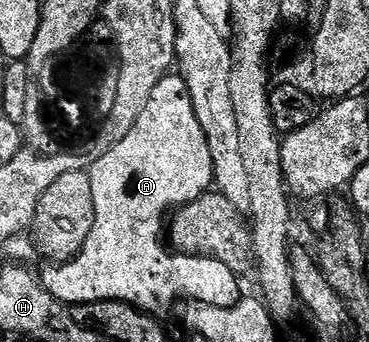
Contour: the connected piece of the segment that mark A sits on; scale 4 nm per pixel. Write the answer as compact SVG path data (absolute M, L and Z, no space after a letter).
M167 74L156 86L156 90L150 99L150 107L147 112L142 115L140 122L136 122L134 129L132 129L120 142L116 142L116 146L105 149L101 155L102 157L95 162L94 168L92 164L94 200L98 205L98 217L94 223L94 229L92 230L92 234L88 238L85 247L82 248L81 252L79 252L73 260L68 260L59 263L57 266L51 267L54 269L52 269L47 276L44 276L44 283L46 287L49 288L50 293L53 294L57 300L61 300L62 303L71 306L91 304L92 302L100 302L101 300L123 300L129 304L135 304L137 308L142 308L145 312L152 312L155 314L161 313L161 308L172 307L177 300L194 300L190 302L197 302L198 304L215 304L216 306L232 306L233 304L238 303L240 299L240 293L238 293L238 280L240 280L239 273L233 272L233 270L224 262L213 260L207 256L192 256L183 254L178 250L171 251L167 241L164 239L164 220L162 224L162 215L164 215L166 211L169 213L171 210L177 210L184 204L193 204L194 201L201 200L207 192L211 191L212 185L214 184L212 150L209 146L209 139L200 124L200 118L194 109L194 103L190 97L190 90L186 85L185 76L181 74Z

